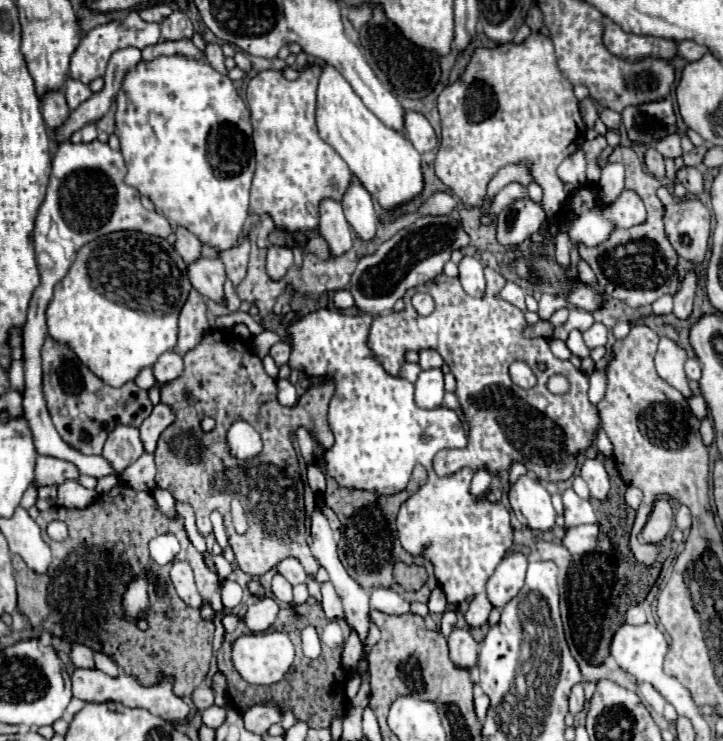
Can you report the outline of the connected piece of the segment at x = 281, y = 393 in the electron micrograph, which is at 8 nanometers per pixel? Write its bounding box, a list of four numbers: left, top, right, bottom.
[278,380,298,406]

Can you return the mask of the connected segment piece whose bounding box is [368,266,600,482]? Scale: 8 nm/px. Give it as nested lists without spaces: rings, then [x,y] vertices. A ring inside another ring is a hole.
[[[488,266],[484,268],[484,276],[486,292],[482,298],[468,296],[458,278],[448,278],[446,274],[438,274],[428,284],[410,288],[404,296],[406,308],[402,312],[388,312],[374,318],[368,346],[380,366],[392,376],[398,374],[406,350],[420,352],[422,348],[438,350],[456,376],[456,396],[470,426],[468,446],[464,450],[442,450],[436,454],[434,468],[440,476],[452,474],[462,466],[474,470],[488,466],[490,472],[508,470],[518,460],[540,480],[568,480],[576,468],[576,454],[592,444],[600,422],[596,406],[588,400],[588,376],[568,360],[554,358],[546,338],[524,338],[522,330],[526,320],[522,312],[500,296],[506,284],[504,276]],[[416,292],[428,292],[434,298],[436,310],[430,316],[416,314],[412,306]],[[514,360],[530,364],[538,376],[536,386],[524,390],[510,380],[508,366]],[[540,362],[546,364],[546,370],[538,368]],[[558,372],[566,374],[572,384],[564,396],[550,394],[546,388],[546,380]]]

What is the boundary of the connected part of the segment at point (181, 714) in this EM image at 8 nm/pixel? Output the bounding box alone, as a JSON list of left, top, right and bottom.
[72,668,190,724]

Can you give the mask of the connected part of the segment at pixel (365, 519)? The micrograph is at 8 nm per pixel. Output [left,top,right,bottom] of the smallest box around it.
[322,466,436,602]

